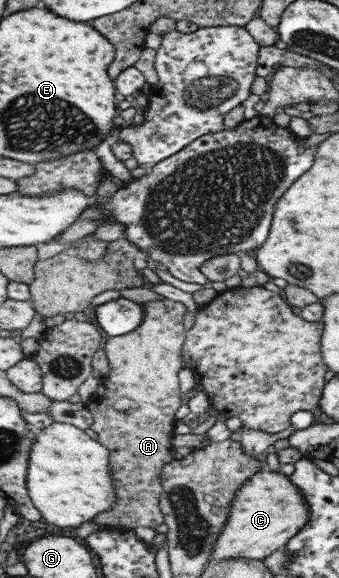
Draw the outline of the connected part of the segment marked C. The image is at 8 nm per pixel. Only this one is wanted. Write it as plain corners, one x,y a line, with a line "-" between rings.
260,470
244,480
236,490
228,506
226,521
216,536
216,541
207,560
208,562
226,559
265,560
266,556
272,552
282,550
288,540
300,531
300,528
307,522
307,514
309,513
305,503
286,476
276,471

